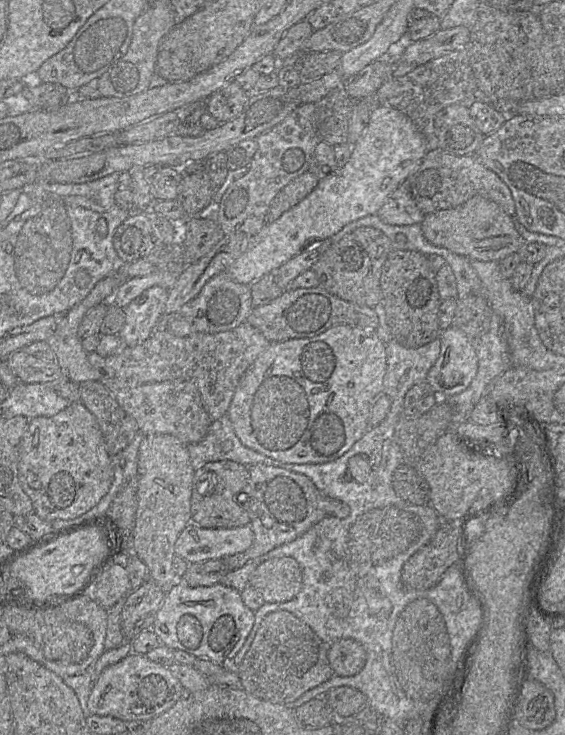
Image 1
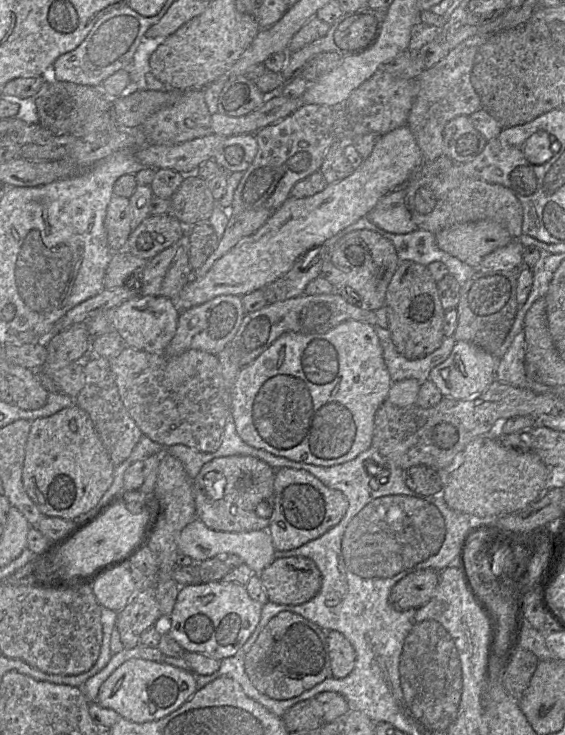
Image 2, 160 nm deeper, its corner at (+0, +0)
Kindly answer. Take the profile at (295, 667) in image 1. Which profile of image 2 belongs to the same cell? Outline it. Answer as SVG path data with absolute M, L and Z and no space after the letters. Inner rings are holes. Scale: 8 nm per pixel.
M282 611L260 632L244 662L251 683L260 693L276 700L299 696L331 676L327 631L299 614Z

